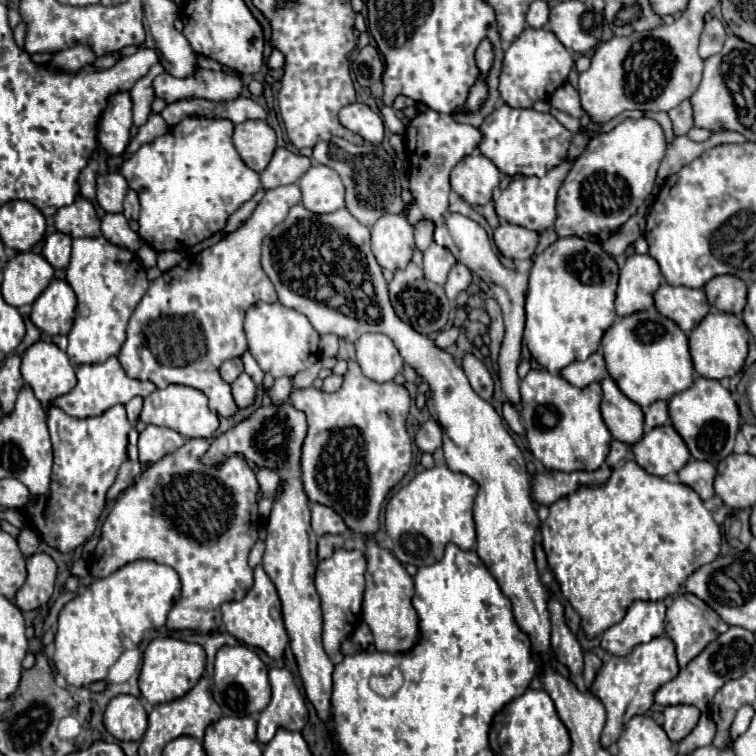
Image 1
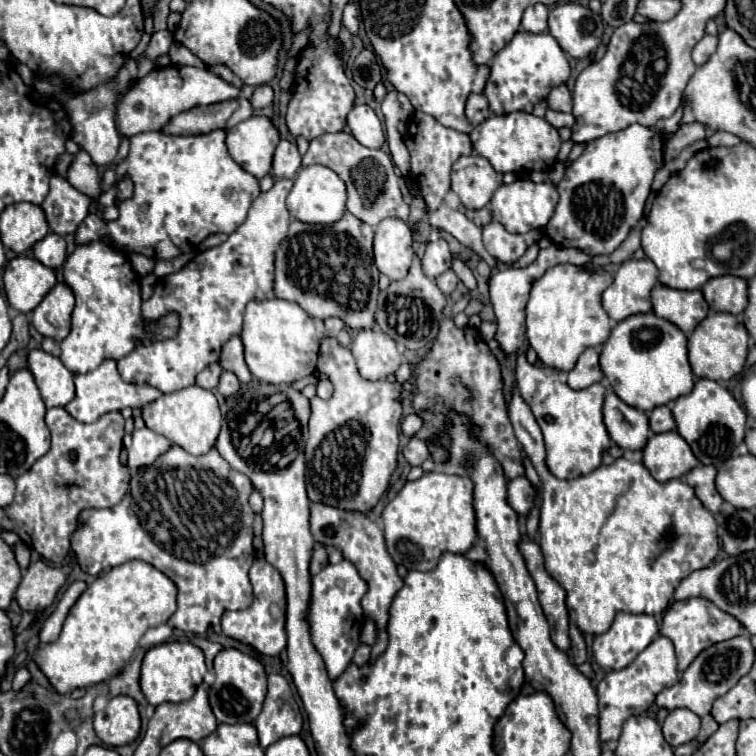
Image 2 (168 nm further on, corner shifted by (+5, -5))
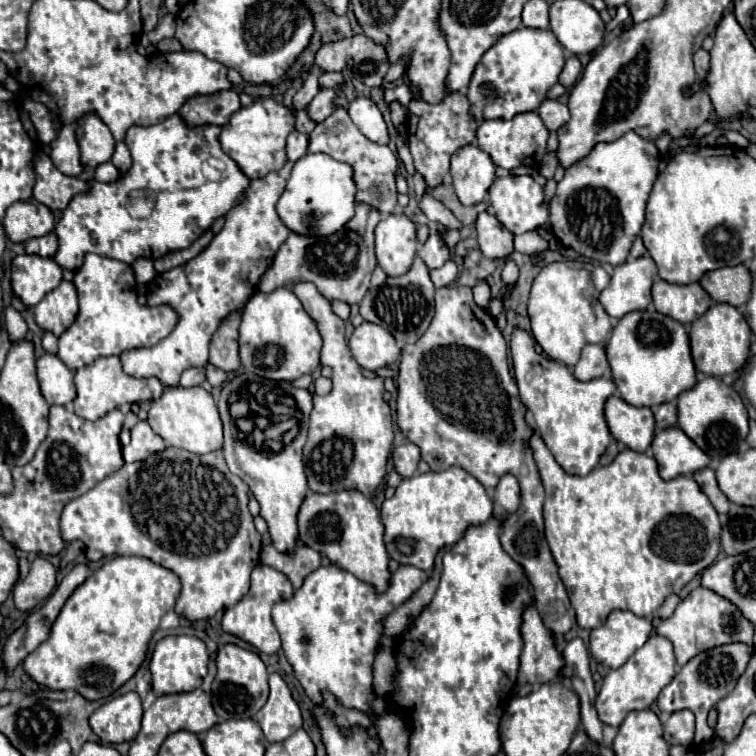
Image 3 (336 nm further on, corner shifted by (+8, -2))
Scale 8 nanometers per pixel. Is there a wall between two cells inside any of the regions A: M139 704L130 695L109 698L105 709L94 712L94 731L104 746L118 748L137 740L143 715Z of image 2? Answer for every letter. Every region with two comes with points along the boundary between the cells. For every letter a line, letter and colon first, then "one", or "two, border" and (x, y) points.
A: one

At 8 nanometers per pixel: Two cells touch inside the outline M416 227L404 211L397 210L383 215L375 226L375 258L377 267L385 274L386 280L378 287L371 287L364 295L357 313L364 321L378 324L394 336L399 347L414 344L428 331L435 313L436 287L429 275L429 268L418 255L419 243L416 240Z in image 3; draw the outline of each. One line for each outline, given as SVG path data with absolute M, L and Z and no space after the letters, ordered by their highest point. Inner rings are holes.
M404 211L383 215L375 226L375 258L387 277L402 276L418 255L416 227Z
M419 255L415 256L411 268L402 276L386 277L386 280L378 287L371 287L364 295L357 313L364 321L378 324L394 336L399 347L405 344L414 344L424 332L428 331L435 313L436 287L429 275L429 268Z

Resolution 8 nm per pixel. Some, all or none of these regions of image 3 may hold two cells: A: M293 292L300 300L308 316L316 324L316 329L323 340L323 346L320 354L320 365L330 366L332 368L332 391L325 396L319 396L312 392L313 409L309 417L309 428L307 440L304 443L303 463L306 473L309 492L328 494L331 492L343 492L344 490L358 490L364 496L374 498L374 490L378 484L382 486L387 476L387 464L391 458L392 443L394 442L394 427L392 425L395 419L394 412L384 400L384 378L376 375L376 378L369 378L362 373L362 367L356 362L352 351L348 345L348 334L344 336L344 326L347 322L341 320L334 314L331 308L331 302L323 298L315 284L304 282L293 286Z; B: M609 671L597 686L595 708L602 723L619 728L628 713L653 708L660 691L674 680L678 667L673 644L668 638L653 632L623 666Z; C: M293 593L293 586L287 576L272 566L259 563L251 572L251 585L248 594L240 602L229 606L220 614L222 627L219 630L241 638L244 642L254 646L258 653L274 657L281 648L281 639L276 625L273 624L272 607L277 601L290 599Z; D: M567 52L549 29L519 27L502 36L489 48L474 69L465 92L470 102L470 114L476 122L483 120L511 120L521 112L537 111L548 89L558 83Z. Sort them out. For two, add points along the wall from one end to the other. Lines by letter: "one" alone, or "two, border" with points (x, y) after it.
A: one
B: one
C: one
D: one

